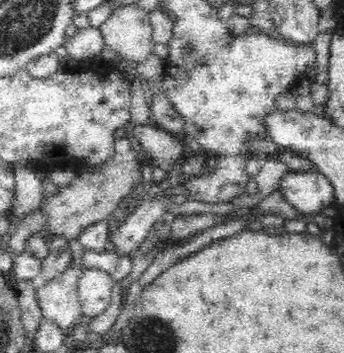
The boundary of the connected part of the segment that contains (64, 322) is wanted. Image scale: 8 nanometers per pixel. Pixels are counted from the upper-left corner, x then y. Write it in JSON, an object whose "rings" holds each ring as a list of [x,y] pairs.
{"rings":[[[67,239],[74,255],[74,264],[56,278],[37,284],[36,296],[43,317],[60,331],[69,333],[79,321],[84,320],[79,302],[78,281],[84,270],[79,263],[79,256],[84,248],[77,239]]]}

